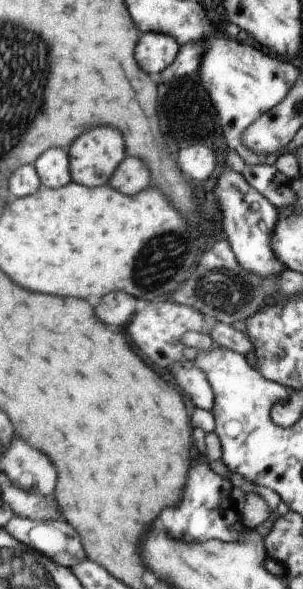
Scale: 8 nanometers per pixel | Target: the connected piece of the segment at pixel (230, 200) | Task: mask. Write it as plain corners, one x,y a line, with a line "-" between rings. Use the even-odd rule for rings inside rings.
227,165
223,171
221,170
213,195
217,198
219,211
221,211
221,229
227,237
239,267
243,267
243,271
249,271
261,279
269,275
279,275
281,271
285,271
285,267
279,263
279,259
271,251
271,235
279,215
274,204
263,195
259,195
259,192
247,183
242,174
232,171

